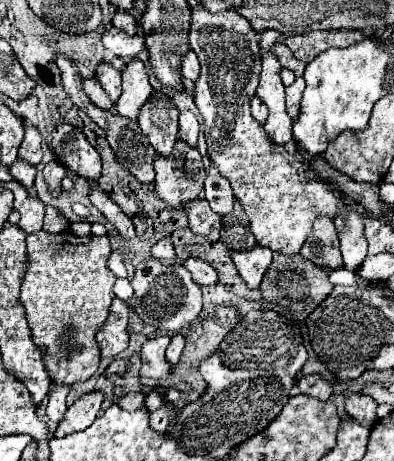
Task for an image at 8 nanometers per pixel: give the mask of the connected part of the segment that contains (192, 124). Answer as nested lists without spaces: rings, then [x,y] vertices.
[[[180,111],[180,137],[196,147],[196,141],[198,141],[198,119],[192,111]]]

